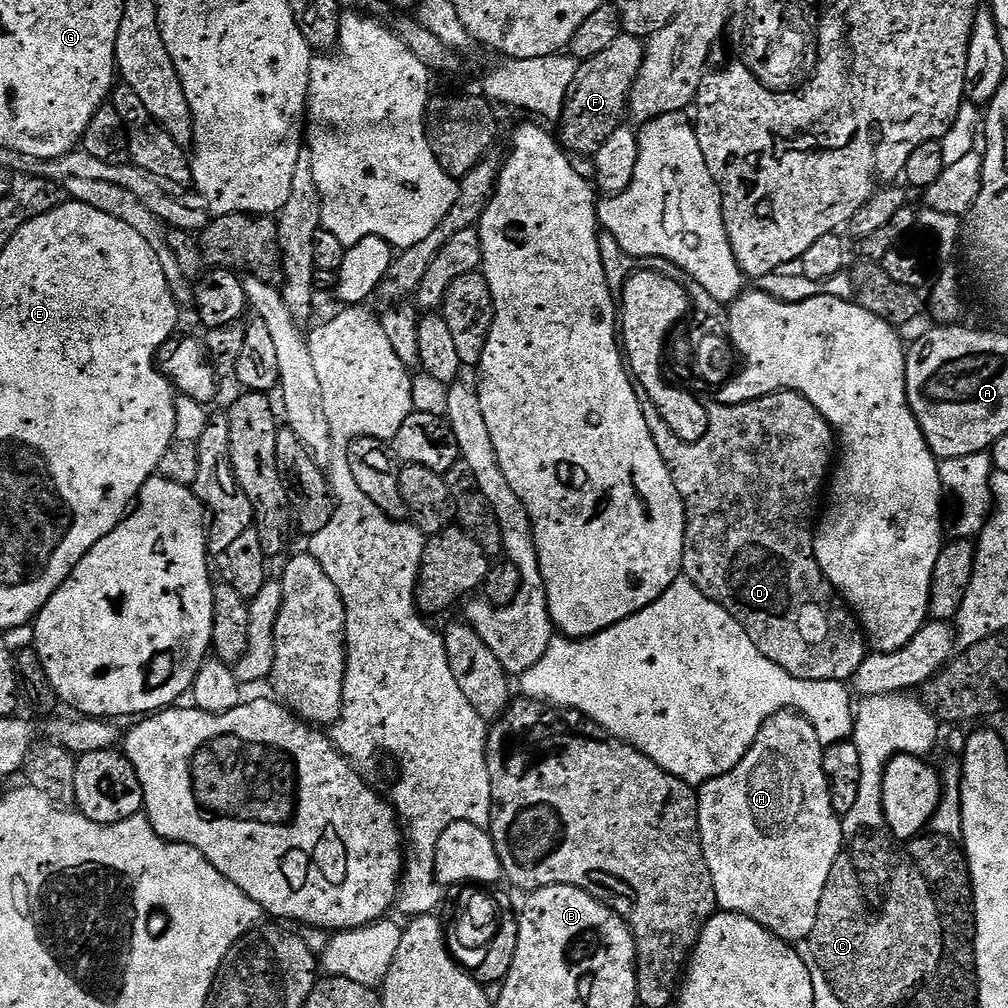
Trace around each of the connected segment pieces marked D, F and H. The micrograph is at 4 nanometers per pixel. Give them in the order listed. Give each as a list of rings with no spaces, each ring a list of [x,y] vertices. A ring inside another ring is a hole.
[[[637,387],[636,397],[642,406],[646,426],[650,426],[654,446],[658,446],[658,450],[670,470],[674,486],[684,503],[683,575],[702,595],[710,598],[718,606],[722,606],[744,627],[746,634],[750,634],[754,646],[758,646],[762,655],[770,658],[770,662],[782,666],[782,670],[786,670],[794,678],[851,681],[852,676],[858,670],[858,666],[862,666],[865,656],[869,655],[870,648],[866,643],[864,630],[860,627],[859,619],[848,607],[844,597],[828,581],[822,566],[818,566],[818,558],[816,557],[816,530],[818,527],[816,507],[822,504],[822,497],[825,495],[826,485],[829,483],[830,473],[834,468],[834,433],[831,426],[828,425],[828,420],[801,392],[771,392],[768,396],[750,402],[742,402],[741,404],[717,404],[712,402],[707,405],[709,426],[705,436],[696,444],[691,444],[682,441],[677,434],[674,434],[674,431],[671,430],[658,412],[658,407],[654,406],[650,395],[646,394],[646,390]]]
[[[622,34],[602,54],[583,61],[568,91],[568,100],[558,121],[558,139],[569,153],[591,157],[625,123],[630,90],[644,61],[645,41]]]
[[[791,710],[779,712],[764,723],[754,746],[734,770],[706,780],[698,788],[700,841],[706,866],[710,866],[717,905],[723,911],[737,912],[758,922],[778,939],[789,942],[804,942],[811,937],[826,878],[830,878],[830,869],[842,855],[840,847],[846,844],[841,817],[830,806],[824,749],[805,716]]]

